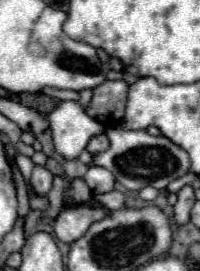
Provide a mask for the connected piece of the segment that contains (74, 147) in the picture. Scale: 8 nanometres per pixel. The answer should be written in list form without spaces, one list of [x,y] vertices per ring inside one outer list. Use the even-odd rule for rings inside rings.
[[[73,100],[59,102],[47,120],[51,124],[55,150],[69,160],[77,158],[93,136],[105,132],[105,128],[87,116],[83,106]]]

